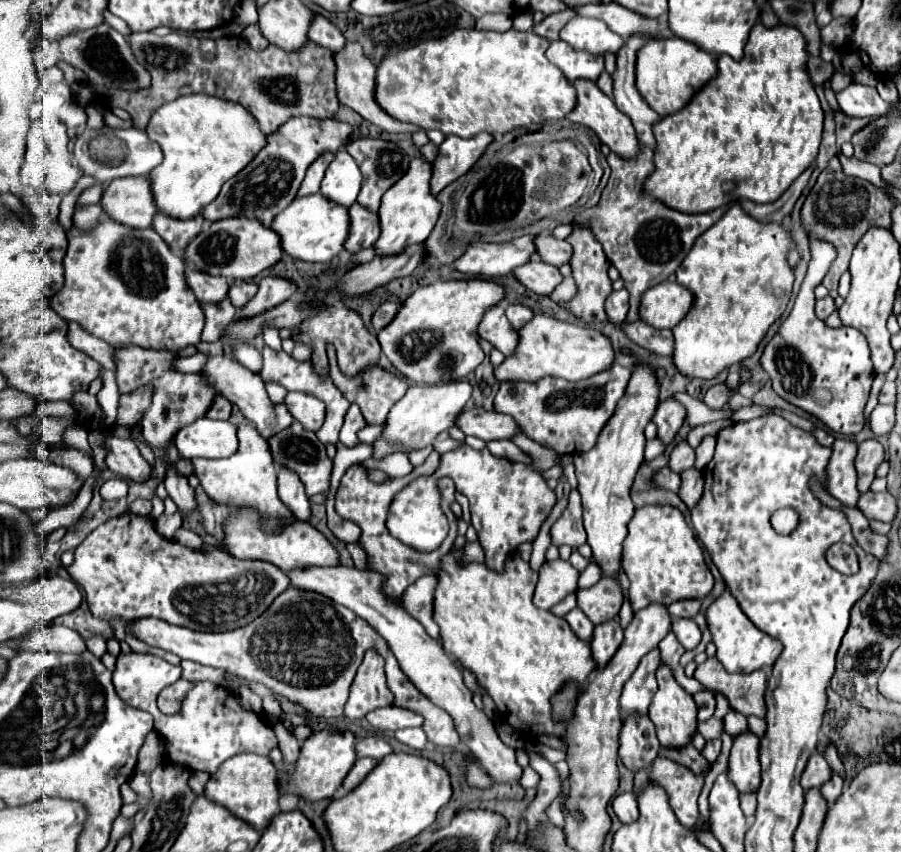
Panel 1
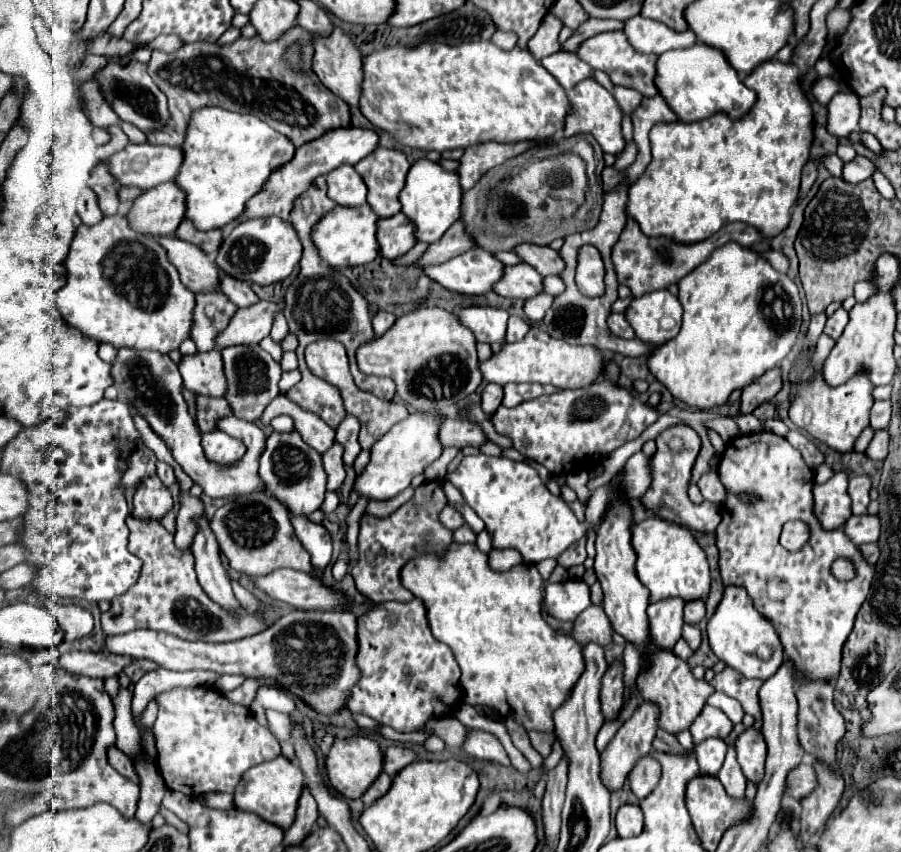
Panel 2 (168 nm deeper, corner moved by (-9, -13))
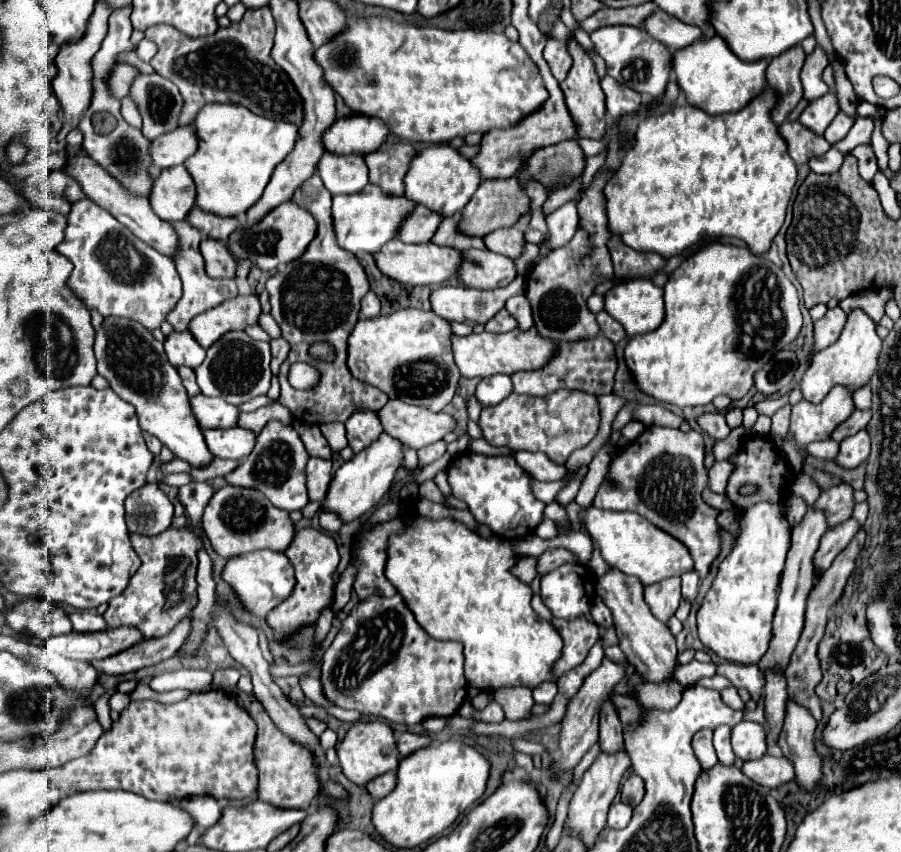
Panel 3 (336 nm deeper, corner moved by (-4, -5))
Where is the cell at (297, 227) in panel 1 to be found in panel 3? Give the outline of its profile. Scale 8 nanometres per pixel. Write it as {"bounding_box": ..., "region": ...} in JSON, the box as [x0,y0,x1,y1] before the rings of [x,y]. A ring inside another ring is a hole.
{"bounding_box":[333,184,415,254],"region":[[[367,184],[363,192],[349,194],[349,196],[333,196],[333,232],[337,238],[339,248],[359,254],[369,252],[375,254],[381,250],[385,242],[395,238],[397,228],[407,218],[407,214],[415,208],[413,202],[405,200],[405,196],[399,198],[387,198],[377,186]]]}

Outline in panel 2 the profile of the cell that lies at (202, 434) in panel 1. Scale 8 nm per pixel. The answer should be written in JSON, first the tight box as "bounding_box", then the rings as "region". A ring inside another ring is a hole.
{"bounding_box":[202,430,246,464],"region":[[[220,430],[202,434],[202,448],[206,458],[216,464],[232,464],[246,454],[246,446],[240,440],[234,440]]]}

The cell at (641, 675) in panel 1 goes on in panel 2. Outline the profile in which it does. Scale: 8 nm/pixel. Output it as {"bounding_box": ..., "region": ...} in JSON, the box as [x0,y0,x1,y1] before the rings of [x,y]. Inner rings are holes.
{"bounding_box":[600,700,658,794],"region":[[[642,700],[640,708],[634,712],[634,716],[622,724],[622,728],[616,732],[612,742],[600,754],[600,778],[602,778],[604,788],[610,794],[618,792],[624,786],[634,764],[642,756],[648,756],[652,752],[652,740],[656,736],[656,728],[658,728],[658,708],[656,708],[656,704],[648,704],[646,700]]]}

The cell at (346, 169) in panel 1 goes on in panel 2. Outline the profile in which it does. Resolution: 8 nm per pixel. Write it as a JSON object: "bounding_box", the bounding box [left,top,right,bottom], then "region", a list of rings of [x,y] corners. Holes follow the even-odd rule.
{"bounding_box":[326,166,366,206],"region":[[[340,166],[326,174],[328,196],[340,206],[362,206],[366,202],[366,184],[354,166]]]}

